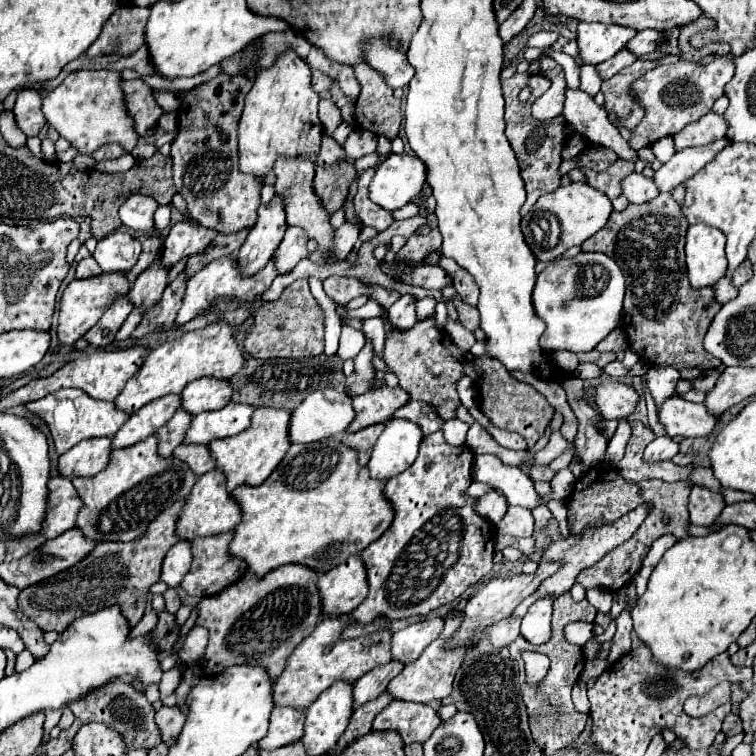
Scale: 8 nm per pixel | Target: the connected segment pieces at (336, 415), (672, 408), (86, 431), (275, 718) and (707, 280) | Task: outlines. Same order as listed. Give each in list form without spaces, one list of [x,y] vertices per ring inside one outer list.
[[[335,389],[313,391],[291,413],[289,441],[291,443],[313,443],[313,441],[319,441],[319,439],[327,439],[335,433],[343,433],[347,429],[347,425],[353,421],[353,415],[355,415],[355,411],[353,411],[351,399],[345,393],[335,391]]]
[[[679,395],[669,397],[657,409],[657,421],[665,427],[667,437],[703,437],[717,425],[717,419],[705,411],[703,403],[689,403]]]
[[[61,389],[57,393],[51,393],[51,395],[39,399],[39,401],[25,403],[25,409],[29,413],[41,417],[47,423],[49,433],[55,441],[57,455],[63,455],[65,451],[75,447],[83,439],[113,437],[117,433],[117,429],[121,429],[121,425],[129,417],[123,411],[117,411],[117,407],[113,407],[113,403],[89,399],[89,395],[85,395],[83,391],[77,391],[77,389]]]
[[[275,707],[269,719],[269,733],[257,743],[259,749],[279,749],[301,739],[305,723],[305,711],[293,711],[291,707]]]
[[[705,223],[689,225],[687,229],[687,269],[689,281],[695,289],[711,287],[727,271],[725,235]]]

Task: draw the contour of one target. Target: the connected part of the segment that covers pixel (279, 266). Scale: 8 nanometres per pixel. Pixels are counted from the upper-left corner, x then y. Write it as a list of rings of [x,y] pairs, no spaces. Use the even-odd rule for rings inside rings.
[[[289,227],[279,249],[275,251],[275,269],[279,275],[287,275],[295,269],[295,265],[307,257],[307,241],[309,237],[301,227]]]

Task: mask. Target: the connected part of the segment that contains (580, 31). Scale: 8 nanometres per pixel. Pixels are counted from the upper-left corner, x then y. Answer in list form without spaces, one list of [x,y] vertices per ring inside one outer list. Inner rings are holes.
[[[579,23],[577,25],[577,47],[581,65],[597,65],[619,53],[635,31],[629,27],[603,25],[603,23]]]

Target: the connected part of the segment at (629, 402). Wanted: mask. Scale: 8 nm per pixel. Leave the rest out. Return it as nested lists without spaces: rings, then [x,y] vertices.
[[[615,379],[593,385],[593,399],[605,419],[627,419],[637,409],[635,389]]]

